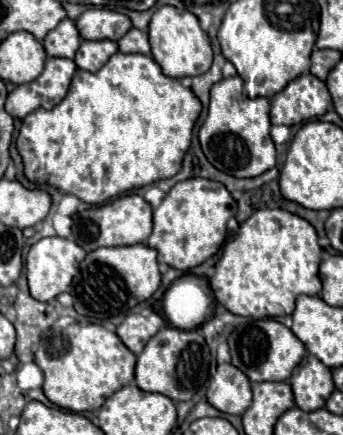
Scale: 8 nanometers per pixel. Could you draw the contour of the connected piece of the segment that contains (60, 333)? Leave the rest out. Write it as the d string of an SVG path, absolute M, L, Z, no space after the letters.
M70 324L68 328L50 328L44 332L34 362L44 372L46 398L64 410L90 412L98 410L108 396L122 386L134 382L136 356L122 344L116 332L106 330L102 324Z

